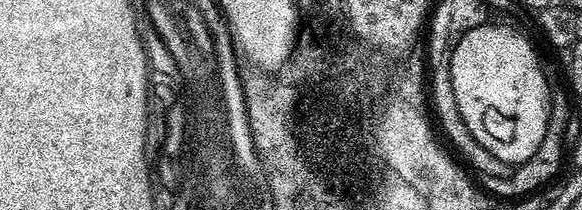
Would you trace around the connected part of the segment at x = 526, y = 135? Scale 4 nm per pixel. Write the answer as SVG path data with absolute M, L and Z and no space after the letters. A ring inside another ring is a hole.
M488 21L479 28L471 29L457 43L451 57L450 69L459 112L475 141L504 162L516 165L529 160L535 149L539 149L547 133L551 114L549 83L545 80L545 71L541 68L541 59L537 56L536 49L519 32Z

